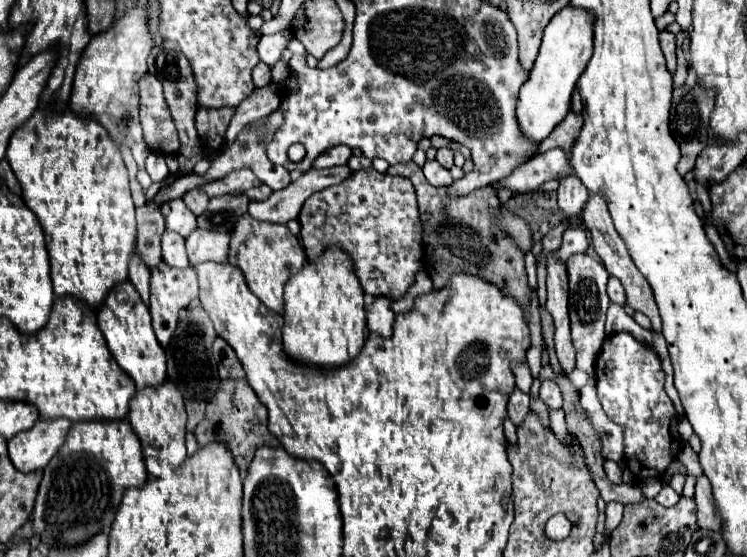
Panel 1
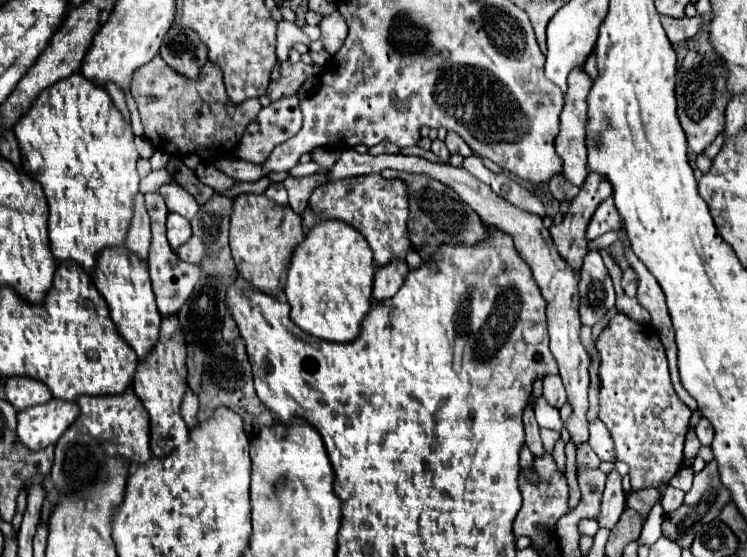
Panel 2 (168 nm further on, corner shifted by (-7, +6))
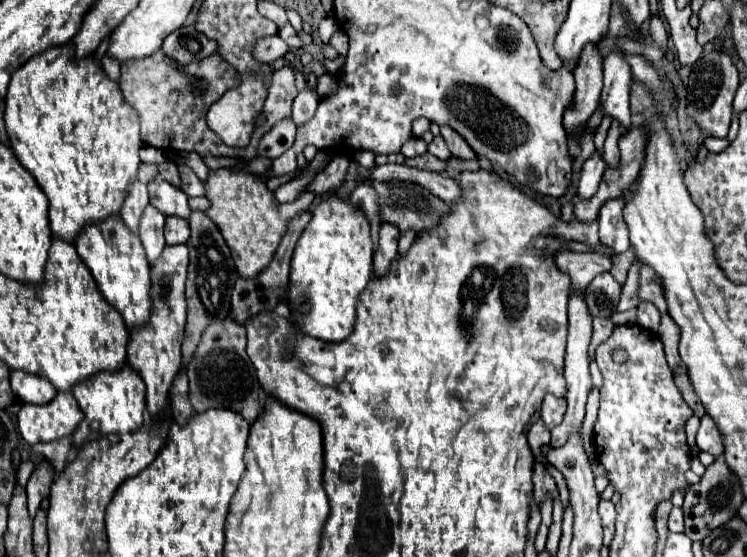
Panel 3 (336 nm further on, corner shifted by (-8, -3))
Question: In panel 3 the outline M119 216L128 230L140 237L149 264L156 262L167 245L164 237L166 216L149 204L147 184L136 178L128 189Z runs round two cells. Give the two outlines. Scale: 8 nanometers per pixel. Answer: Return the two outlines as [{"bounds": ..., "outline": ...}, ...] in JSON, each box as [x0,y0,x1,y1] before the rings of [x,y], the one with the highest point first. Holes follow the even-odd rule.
[{"bounds":[119,178,149,234],"outline":[[[137,178],[128,189],[124,198],[123,207],[120,208],[119,216],[125,222],[125,226],[133,234],[139,231],[139,223],[144,209],[149,205],[149,195],[147,184],[142,183]]]},{"bounds":[137,204,167,264],"outline":[[[151,204],[141,215],[137,235],[140,237],[149,264],[153,264],[160,258],[162,250],[167,245],[164,237],[165,220],[166,216]]]}]

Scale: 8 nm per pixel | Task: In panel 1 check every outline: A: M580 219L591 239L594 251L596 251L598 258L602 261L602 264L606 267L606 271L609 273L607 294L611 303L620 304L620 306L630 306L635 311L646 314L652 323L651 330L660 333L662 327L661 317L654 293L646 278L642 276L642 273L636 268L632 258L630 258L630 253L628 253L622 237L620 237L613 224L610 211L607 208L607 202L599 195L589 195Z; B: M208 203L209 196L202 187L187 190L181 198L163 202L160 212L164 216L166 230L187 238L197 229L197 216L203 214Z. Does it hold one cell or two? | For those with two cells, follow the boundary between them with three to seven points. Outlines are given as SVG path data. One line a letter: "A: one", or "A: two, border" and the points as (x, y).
A: two, border (609, 275), (613, 275), (621, 284), (625, 294), (624, 305)
B: two, border (181, 196), (185, 205), (196, 217)

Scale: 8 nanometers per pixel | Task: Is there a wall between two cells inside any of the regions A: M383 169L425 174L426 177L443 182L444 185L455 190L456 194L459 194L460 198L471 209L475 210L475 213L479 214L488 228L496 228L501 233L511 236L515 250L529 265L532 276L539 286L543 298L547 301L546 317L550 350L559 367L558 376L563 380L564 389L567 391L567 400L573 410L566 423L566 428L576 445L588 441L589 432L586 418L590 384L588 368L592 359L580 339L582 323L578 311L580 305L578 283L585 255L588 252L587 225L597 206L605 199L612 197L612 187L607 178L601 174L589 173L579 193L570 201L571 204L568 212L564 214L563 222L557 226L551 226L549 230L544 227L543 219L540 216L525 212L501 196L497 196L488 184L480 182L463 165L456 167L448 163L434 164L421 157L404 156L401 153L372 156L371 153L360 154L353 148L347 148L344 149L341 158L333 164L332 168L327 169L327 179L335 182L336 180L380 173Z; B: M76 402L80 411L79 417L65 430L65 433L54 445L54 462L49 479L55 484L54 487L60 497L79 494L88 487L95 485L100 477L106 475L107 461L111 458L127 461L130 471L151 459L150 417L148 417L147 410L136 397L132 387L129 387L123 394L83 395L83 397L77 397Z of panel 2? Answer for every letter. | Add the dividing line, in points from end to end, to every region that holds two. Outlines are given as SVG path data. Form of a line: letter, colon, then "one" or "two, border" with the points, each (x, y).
A: two, border (548, 230), (552, 244), (560, 257), (572, 269), (579, 271)
B: one

